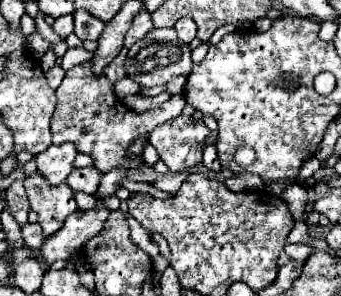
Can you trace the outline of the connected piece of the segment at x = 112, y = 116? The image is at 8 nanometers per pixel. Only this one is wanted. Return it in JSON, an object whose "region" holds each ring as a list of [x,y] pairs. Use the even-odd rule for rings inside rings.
{"region":[[[90,61],[80,63],[66,73],[62,85],[56,89],[56,97],[58,97],[58,103],[50,121],[52,143],[56,145],[66,141],[74,143],[78,153],[86,153],[94,159],[94,167],[100,173],[108,173],[122,165],[128,169],[140,167],[142,159],[130,159],[124,153],[130,141],[134,141],[142,133],[152,133],[152,129],[156,129],[158,125],[178,117],[186,105],[184,95],[174,95],[170,101],[142,115],[136,111],[130,111],[116,99],[112,83],[106,77],[94,77],[94,73],[90,71]]]}

